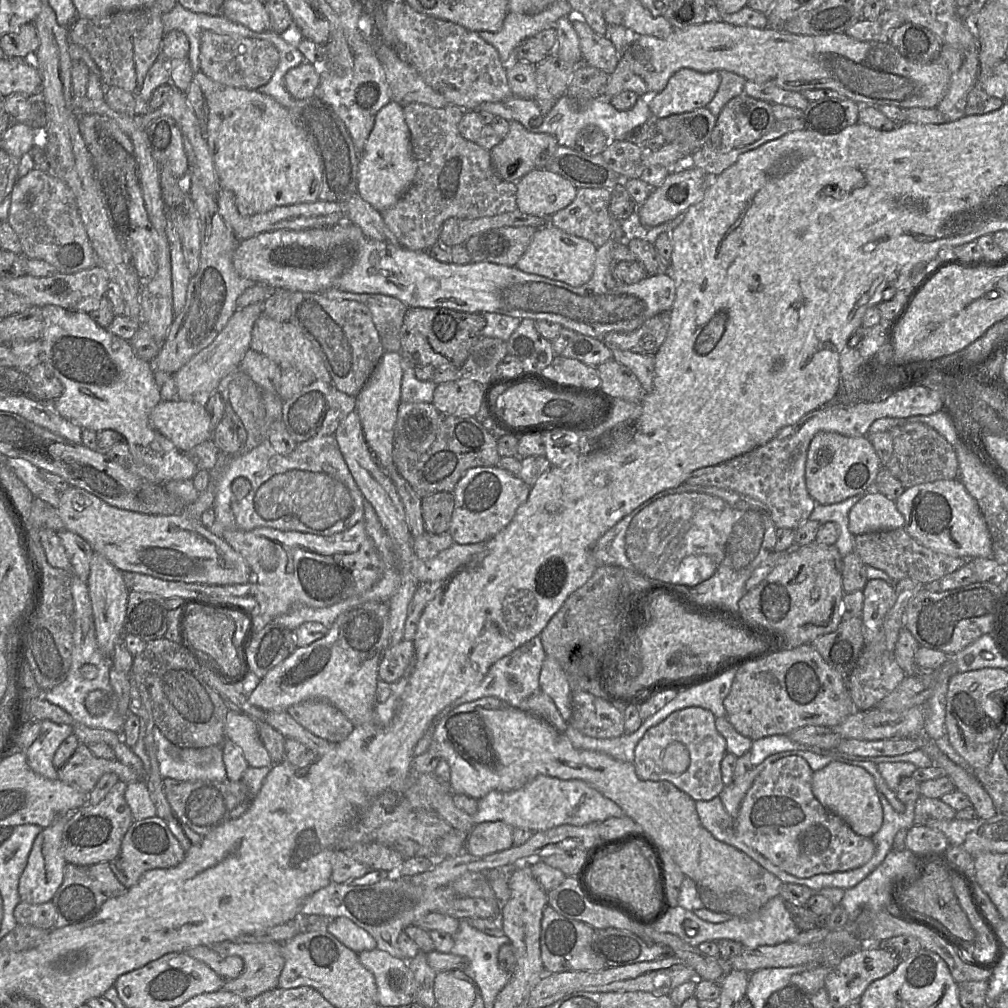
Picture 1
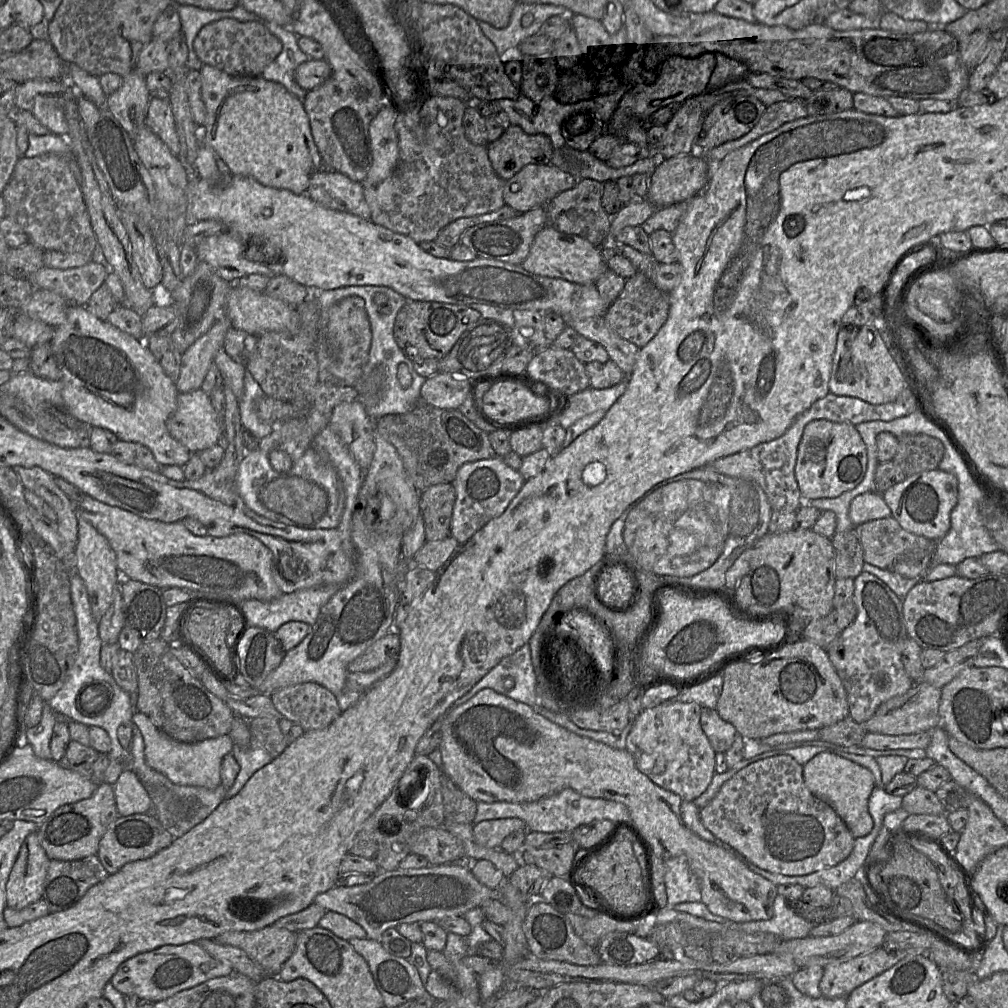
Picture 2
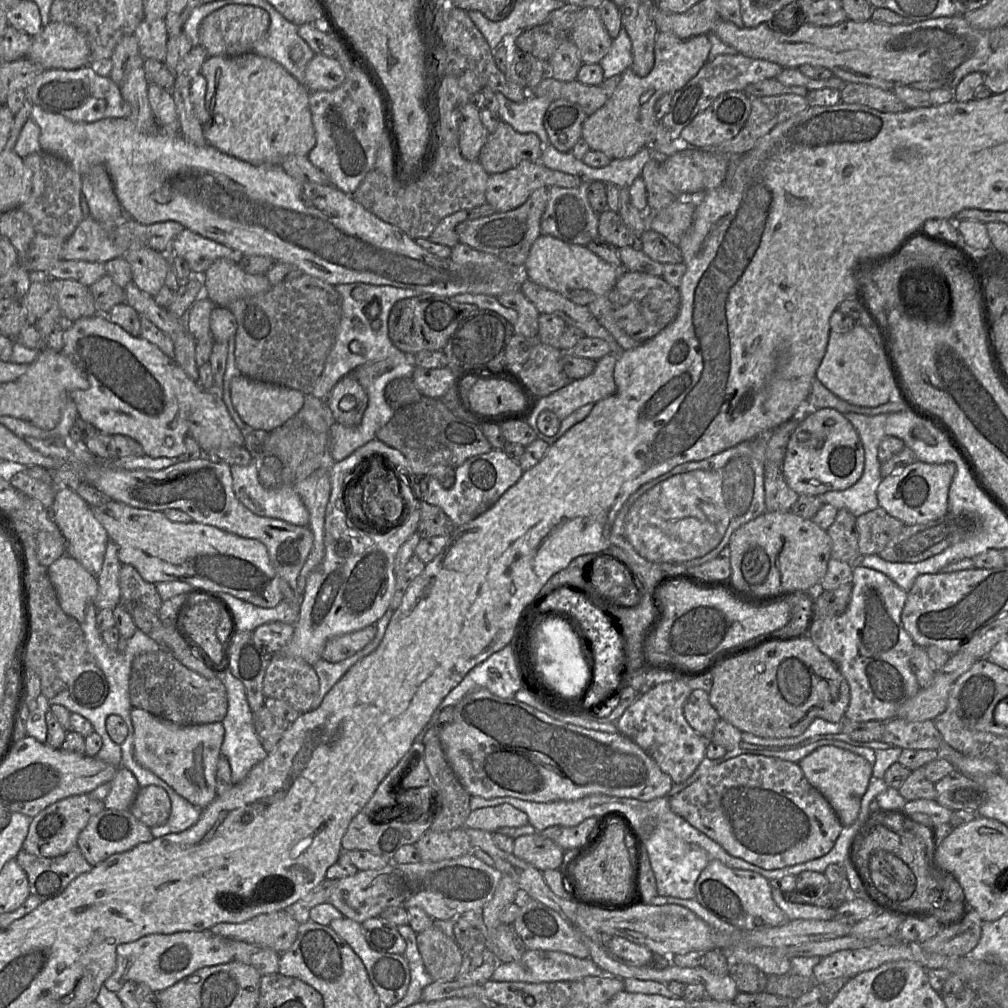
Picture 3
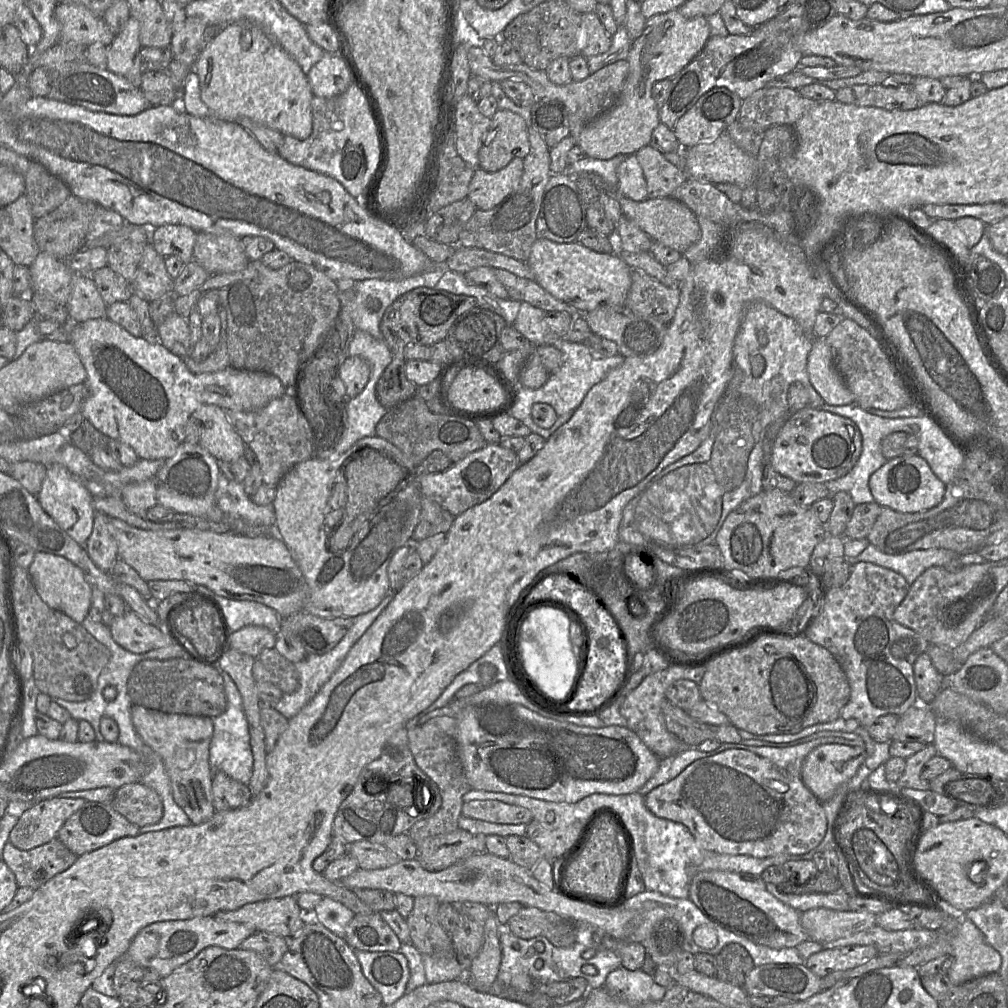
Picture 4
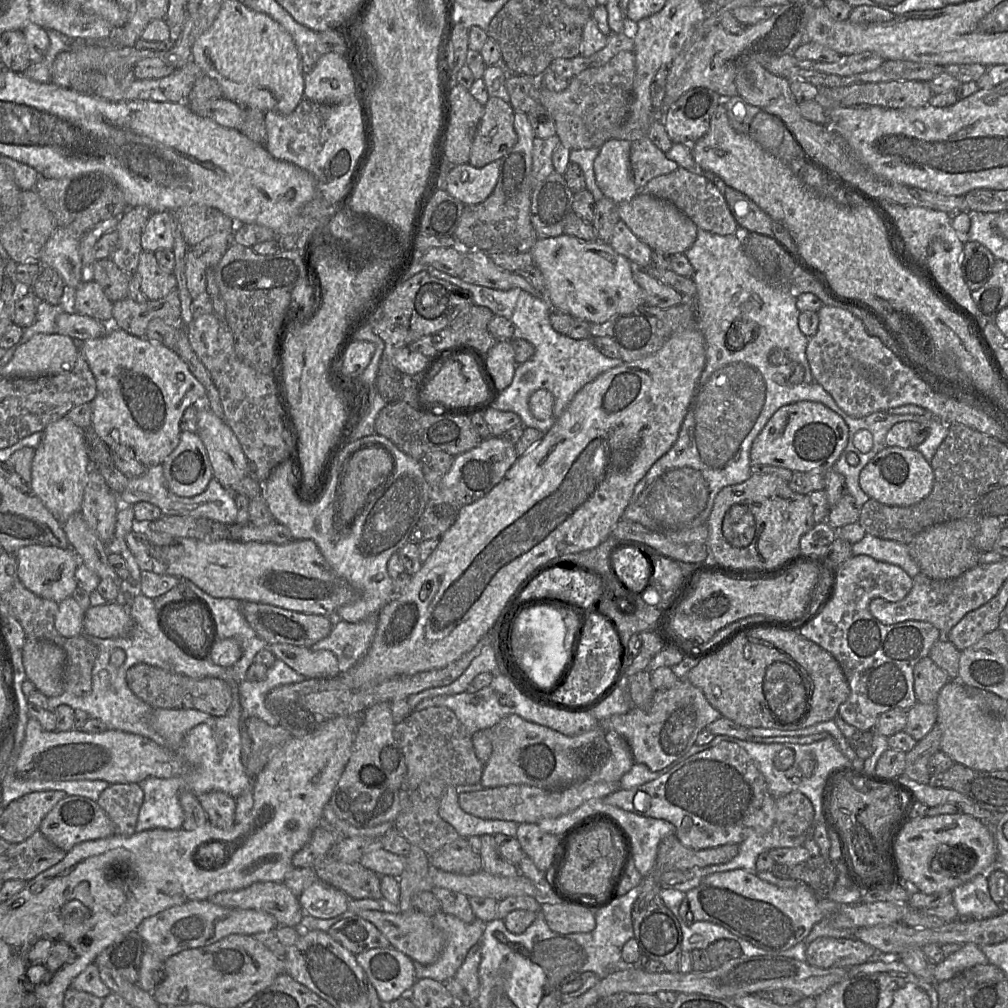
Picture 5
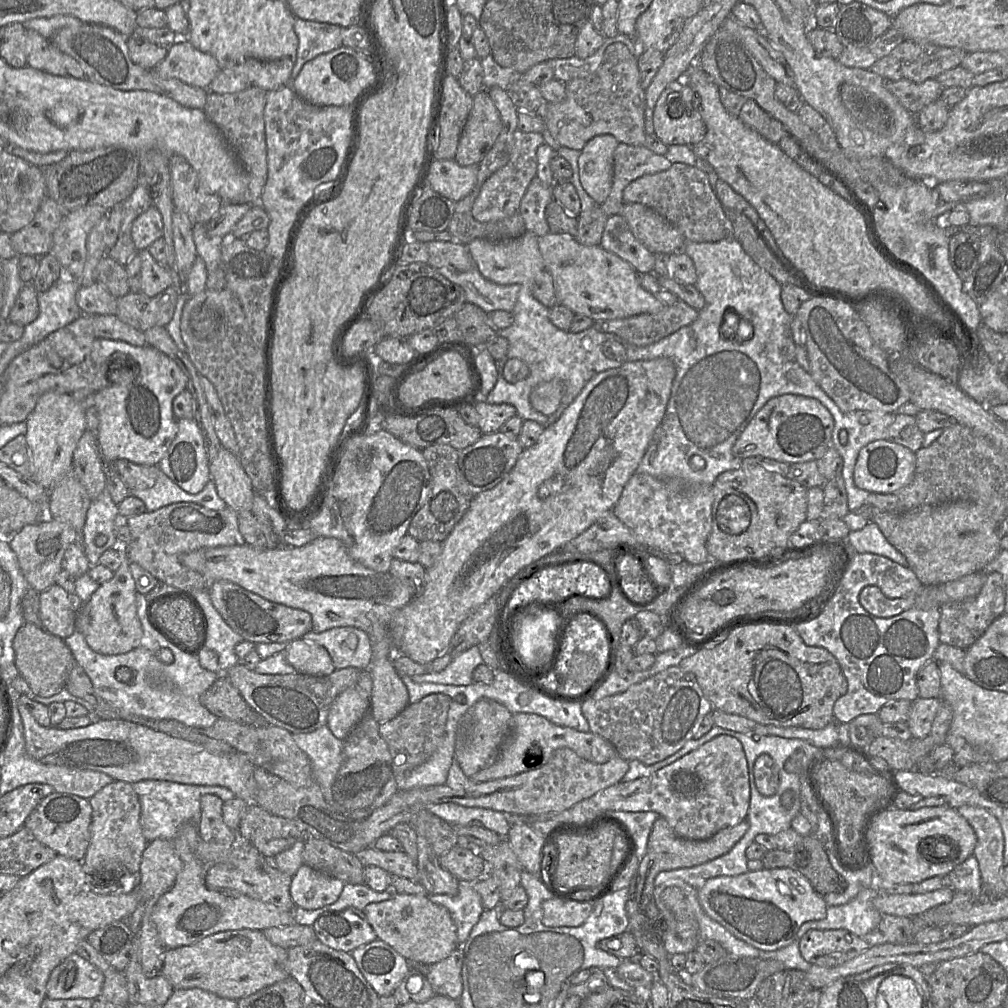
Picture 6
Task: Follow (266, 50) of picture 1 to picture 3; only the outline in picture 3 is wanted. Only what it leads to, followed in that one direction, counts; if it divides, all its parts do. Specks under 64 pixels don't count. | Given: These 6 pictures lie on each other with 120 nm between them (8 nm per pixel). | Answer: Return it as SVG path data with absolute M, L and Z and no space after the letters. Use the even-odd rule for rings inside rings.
M227 5L209 16L199 28L199 44L208 56L238 56L251 52L255 43L265 37L270 26L270 17L261 8L247 5Z

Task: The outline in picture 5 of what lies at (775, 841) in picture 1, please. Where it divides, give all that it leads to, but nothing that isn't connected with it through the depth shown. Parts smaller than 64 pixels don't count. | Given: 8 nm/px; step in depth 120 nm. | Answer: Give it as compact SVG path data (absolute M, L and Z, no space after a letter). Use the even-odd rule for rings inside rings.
M722 741L715 746L703 750L689 758L684 762L679 763L676 767L671 768L668 772L661 775L657 779L644 783L630 790L618 788L611 794L603 798L605 803L617 806L626 811L636 813L641 816L663 819L671 822L675 826L675 835L678 840L685 846L700 850L722 846L725 844L738 844L740 845L752 833L767 833L771 829L779 830L782 835L788 838L788 841L793 841L793 847L802 846L808 835L811 835L811 829L814 822L815 811L810 800L800 792L794 791L779 798L774 798L768 792L766 781L756 766L754 760L750 755L741 748L738 744L730 741Z

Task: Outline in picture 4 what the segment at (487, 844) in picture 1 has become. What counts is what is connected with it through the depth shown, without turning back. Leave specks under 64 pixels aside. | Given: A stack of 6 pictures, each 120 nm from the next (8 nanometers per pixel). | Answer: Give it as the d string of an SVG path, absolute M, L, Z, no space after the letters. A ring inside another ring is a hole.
M498 800L464 802L462 814L468 818L497 824L528 824L533 820L528 809Z

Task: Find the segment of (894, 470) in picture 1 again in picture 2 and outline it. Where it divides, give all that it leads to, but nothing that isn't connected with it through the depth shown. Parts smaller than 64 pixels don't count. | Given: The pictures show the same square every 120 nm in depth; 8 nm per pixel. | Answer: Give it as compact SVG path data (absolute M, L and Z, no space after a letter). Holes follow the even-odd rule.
M902 434L895 436L898 448L891 459L908 476L939 469L945 448L937 438L926 434Z

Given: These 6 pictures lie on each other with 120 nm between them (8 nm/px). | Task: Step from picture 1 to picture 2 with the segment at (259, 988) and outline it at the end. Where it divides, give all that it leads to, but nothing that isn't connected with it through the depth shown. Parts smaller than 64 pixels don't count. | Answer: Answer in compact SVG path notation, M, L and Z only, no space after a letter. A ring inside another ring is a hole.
M273 924L255 931L227 931L217 936L215 940L222 945L240 948L263 969L267 976L277 977L284 963L294 953L297 933Z

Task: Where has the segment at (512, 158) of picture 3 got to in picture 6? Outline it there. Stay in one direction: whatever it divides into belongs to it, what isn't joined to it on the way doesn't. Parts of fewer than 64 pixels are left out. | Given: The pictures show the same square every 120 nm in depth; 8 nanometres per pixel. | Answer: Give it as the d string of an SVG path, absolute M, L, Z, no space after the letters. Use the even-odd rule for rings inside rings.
M483 89L473 96L473 107L461 133L454 160L461 166L478 165L502 130L498 109Z

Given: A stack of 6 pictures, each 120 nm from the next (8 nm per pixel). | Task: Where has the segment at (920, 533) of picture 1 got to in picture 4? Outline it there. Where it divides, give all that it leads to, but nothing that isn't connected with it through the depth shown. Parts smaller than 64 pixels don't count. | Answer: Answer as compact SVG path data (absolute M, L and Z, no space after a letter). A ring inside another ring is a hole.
M919 454L897 456L886 462L869 478L869 488L881 507L888 507L898 512L915 513L929 510L944 498L945 484L936 476L929 464Z

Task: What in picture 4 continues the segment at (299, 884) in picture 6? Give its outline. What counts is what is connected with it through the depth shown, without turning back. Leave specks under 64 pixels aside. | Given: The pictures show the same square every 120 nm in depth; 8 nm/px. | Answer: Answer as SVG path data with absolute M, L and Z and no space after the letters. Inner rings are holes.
M322 897L315 906L316 922L321 923L328 930L344 939L346 927L355 914L340 902Z

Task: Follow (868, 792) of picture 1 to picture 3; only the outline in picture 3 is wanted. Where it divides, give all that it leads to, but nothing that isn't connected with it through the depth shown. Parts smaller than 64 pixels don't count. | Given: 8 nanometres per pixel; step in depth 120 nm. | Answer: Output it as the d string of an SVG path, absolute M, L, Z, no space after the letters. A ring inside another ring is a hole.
M834 746L820 747L798 764L808 783L824 796L842 825L852 825L858 819L861 799L872 777L873 766L863 757Z

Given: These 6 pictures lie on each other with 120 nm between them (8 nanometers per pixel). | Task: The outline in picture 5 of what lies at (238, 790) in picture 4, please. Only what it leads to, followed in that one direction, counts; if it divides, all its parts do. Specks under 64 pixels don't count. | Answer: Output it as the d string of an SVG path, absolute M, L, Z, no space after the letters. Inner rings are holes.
M221 791L199 796L199 801L212 825L231 829L235 825L236 798Z

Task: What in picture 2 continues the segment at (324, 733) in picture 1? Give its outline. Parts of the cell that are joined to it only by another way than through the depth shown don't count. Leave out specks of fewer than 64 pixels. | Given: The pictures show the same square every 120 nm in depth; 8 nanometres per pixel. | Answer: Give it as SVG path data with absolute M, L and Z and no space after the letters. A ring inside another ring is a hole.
M315 682L279 689L270 698L283 717L301 726L304 731L323 730L343 712L336 696Z

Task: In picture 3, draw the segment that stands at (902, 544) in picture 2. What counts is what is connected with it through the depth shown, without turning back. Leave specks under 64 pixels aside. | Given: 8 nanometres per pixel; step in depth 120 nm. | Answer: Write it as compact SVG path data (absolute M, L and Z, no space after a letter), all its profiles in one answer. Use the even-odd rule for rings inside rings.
M878 507L856 518L858 547L862 555L878 555L905 525Z

